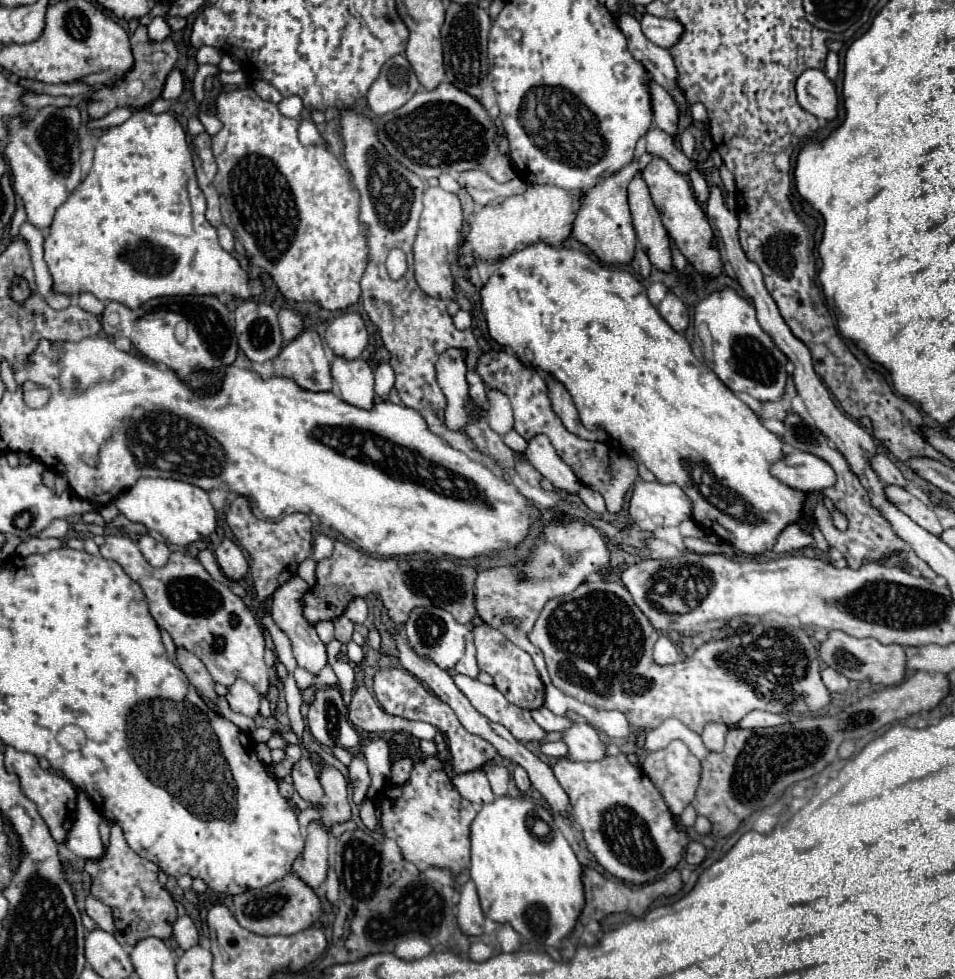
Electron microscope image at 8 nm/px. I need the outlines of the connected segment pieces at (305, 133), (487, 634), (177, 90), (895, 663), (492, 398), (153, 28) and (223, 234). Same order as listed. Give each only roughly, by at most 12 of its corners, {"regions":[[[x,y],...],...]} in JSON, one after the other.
{"regions":[[[311,120],[299,122],[303,144],[325,144]],[[487,624],[471,626],[479,670],[515,706],[543,706],[527,652]],[[175,70],[165,82],[163,98],[175,100],[183,92],[183,76]],[[831,632],[821,660],[849,680],[905,676],[903,646]],[[487,390],[487,422],[497,434],[513,428],[509,398]],[[153,18],[149,22],[149,38],[155,42],[169,36],[165,18]],[[219,226],[219,244],[233,252],[235,238],[227,226]]]}

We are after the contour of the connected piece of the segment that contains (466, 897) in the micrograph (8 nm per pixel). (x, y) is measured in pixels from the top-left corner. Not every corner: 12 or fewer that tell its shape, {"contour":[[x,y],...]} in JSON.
{"contour":[[475,884],[461,888],[457,922],[469,936],[483,934]]}

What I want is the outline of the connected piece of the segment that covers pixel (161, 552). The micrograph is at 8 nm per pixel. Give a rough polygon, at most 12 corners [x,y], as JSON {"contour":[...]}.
{"contour":[[141,534],[139,548],[151,566],[165,566],[171,550],[149,534]]}

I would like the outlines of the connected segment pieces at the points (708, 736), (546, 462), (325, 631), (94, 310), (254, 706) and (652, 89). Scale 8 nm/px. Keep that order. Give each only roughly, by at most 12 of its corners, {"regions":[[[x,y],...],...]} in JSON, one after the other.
{"regions":[[[709,722],[701,732],[705,748],[721,752],[729,726]],[[537,434],[525,458],[557,488],[577,494],[581,484],[557,456],[551,440]],[[319,622],[317,634],[325,646],[333,640],[333,622]],[[79,294],[77,304],[83,310],[101,316],[105,302],[93,294]],[[241,678],[229,686],[225,700],[233,712],[255,718],[257,690]],[[649,80],[653,124],[677,134],[679,110],[671,94]]]}

